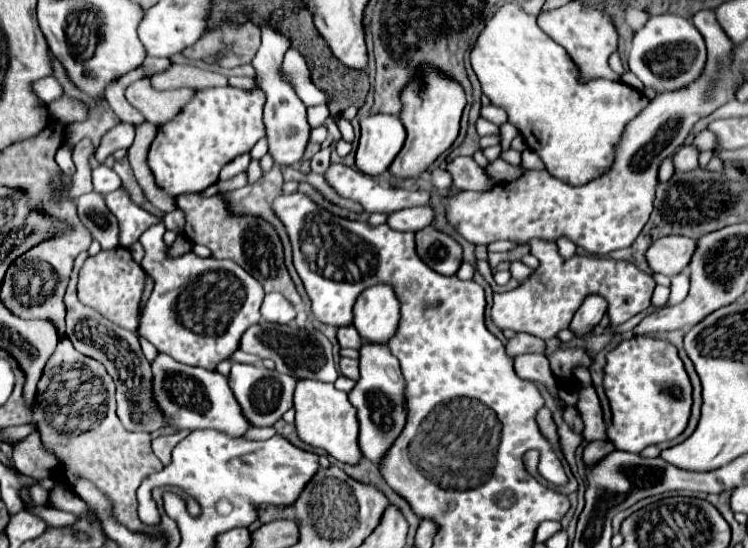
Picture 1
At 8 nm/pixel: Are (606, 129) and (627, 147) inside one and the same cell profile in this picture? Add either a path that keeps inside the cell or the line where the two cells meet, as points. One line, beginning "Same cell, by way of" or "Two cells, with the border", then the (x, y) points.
Two cells, with the border (585, 183), (607, 172), (607, 169), (613, 162), (615, 145), (621, 138), (625, 127), (649, 105), (650, 101)

